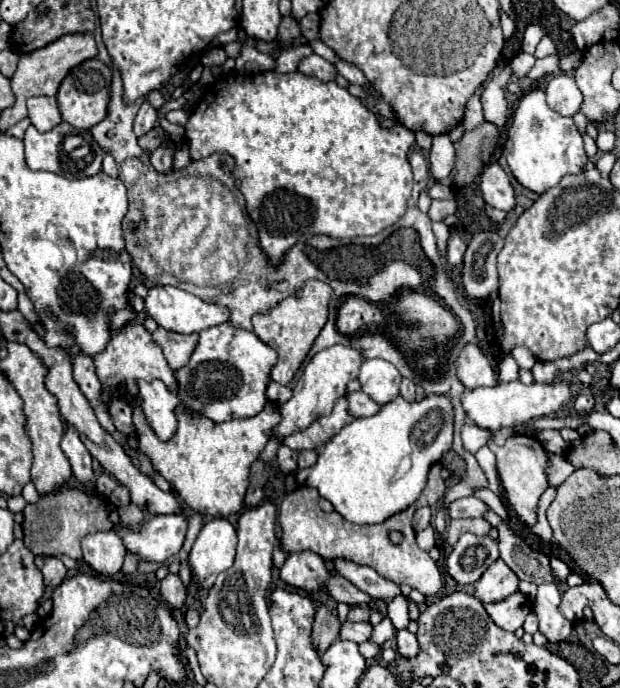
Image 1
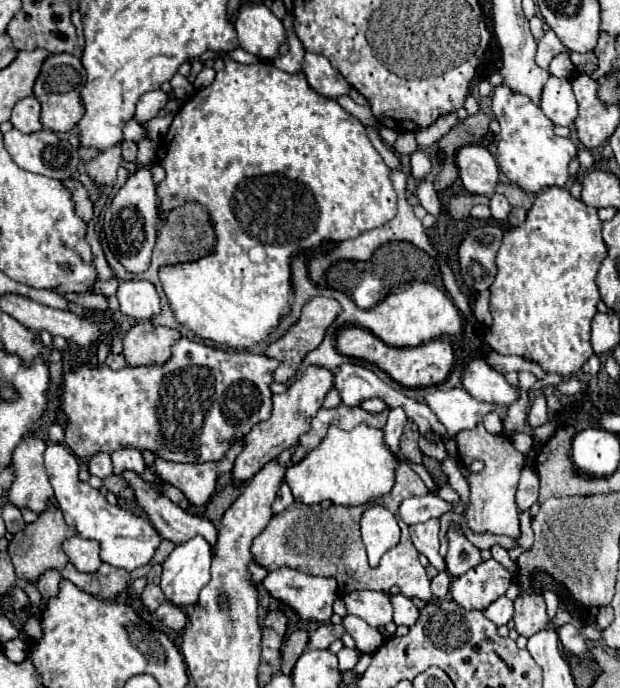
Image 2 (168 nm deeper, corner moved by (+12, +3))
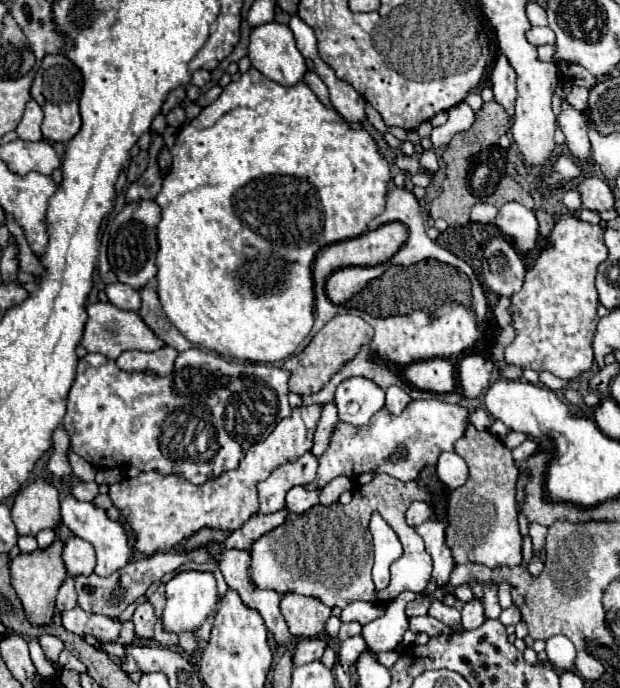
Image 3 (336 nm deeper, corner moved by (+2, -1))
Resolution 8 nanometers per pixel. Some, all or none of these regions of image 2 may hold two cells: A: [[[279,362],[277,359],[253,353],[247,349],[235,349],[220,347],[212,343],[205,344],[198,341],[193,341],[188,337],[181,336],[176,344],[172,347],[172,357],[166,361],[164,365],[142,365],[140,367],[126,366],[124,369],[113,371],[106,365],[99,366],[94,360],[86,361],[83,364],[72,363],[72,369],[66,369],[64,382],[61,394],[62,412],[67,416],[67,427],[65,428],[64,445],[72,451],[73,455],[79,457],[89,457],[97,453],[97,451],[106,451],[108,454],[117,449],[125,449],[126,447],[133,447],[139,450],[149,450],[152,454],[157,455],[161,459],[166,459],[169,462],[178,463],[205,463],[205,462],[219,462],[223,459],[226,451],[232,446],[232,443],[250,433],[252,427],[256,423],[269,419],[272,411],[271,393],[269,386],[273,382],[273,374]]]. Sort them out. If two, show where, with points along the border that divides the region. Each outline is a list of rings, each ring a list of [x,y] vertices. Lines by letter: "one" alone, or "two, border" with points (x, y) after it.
A: one

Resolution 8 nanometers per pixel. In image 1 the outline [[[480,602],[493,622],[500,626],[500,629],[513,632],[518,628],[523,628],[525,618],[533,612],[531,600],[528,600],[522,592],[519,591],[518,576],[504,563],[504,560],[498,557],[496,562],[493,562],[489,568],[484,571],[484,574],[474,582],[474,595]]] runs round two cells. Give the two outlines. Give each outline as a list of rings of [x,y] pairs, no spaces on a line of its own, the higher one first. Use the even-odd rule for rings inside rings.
[[[498,557],[474,582],[474,595],[482,603],[496,603],[519,591],[518,576]]]
[[[520,591],[514,592],[500,602],[483,603],[483,605],[488,616],[500,626],[500,629],[513,633],[518,628],[523,628],[525,618],[533,612],[531,600]]]

